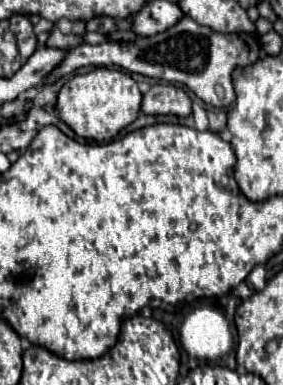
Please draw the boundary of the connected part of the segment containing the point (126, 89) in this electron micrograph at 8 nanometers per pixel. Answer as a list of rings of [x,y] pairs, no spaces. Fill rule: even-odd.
[[[94,68],[86,74],[72,76],[58,94],[60,118],[82,138],[94,142],[112,140],[122,128],[132,124],[140,112],[142,94],[130,74],[116,68]]]

